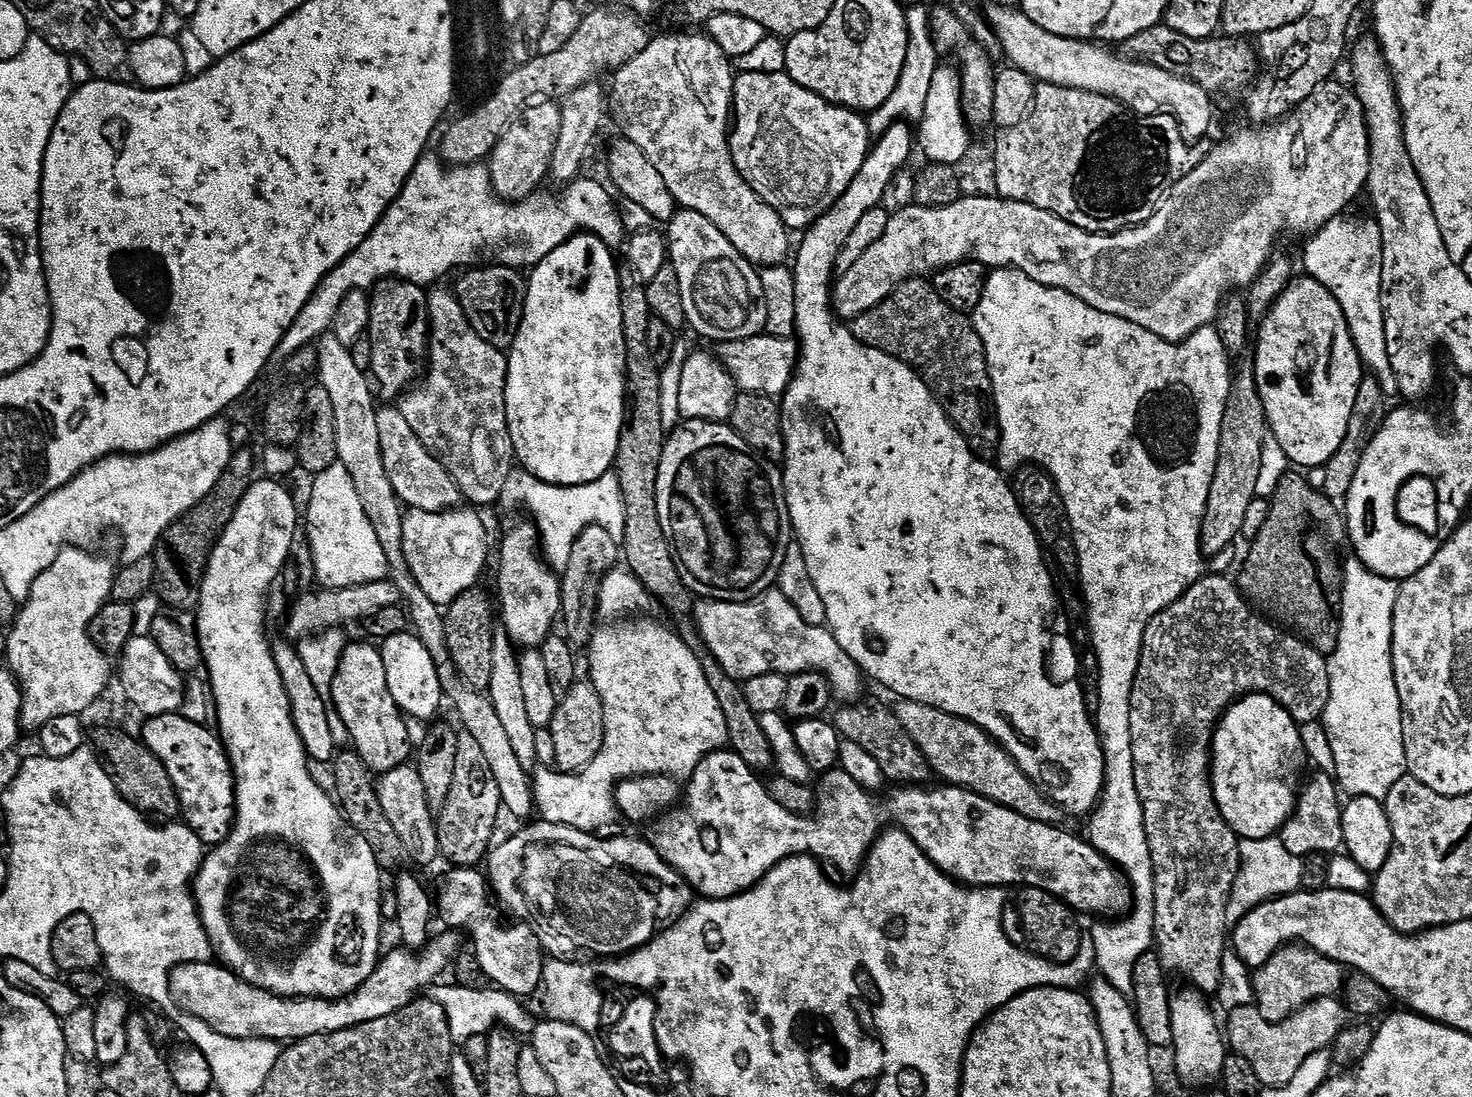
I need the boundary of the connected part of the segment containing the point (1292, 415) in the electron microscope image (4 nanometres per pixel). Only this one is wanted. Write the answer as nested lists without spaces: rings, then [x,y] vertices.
[[[1304,274],[1293,279],[1288,289],[1276,299],[1271,312],[1263,317],[1260,337],[1255,337],[1256,381],[1262,394],[1262,406],[1266,410],[1271,439],[1300,468],[1323,469],[1334,458],[1346,430],[1350,426],[1350,414],[1354,414],[1354,402],[1358,398],[1360,384],[1366,369],[1361,361],[1346,314],[1338,306],[1338,298],[1322,286],[1322,282]]]

